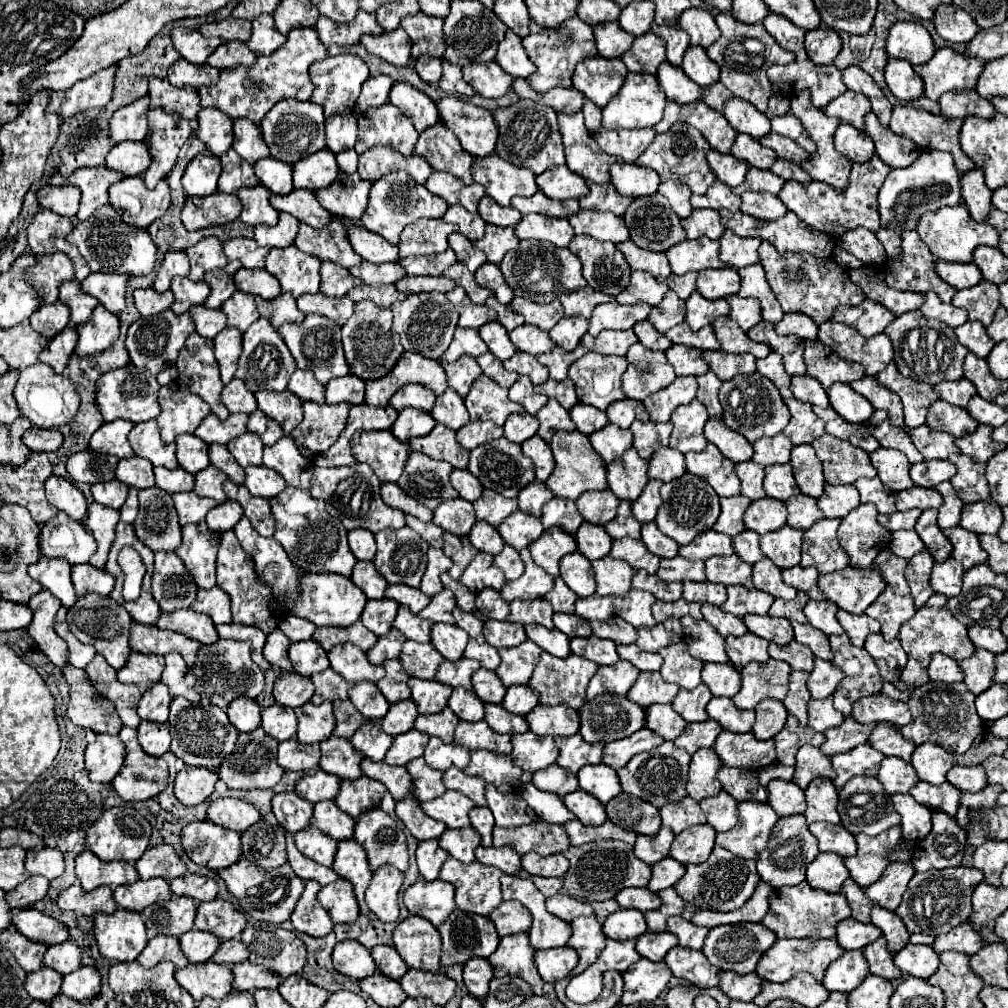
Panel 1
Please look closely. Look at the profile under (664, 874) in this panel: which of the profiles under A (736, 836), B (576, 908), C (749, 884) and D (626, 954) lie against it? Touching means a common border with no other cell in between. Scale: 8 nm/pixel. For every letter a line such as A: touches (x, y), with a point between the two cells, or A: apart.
A: apart
B: apart
C: touches (680, 877)
D: apart

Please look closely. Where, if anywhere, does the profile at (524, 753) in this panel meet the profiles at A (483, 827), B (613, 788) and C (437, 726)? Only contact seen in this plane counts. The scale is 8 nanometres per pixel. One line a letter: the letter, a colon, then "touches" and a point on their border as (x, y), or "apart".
A: apart
B: apart
C: apart

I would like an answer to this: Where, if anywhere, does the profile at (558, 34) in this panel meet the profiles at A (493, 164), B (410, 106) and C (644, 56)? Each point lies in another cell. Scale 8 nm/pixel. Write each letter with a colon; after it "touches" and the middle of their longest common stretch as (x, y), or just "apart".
A: apart
B: apart
C: apart

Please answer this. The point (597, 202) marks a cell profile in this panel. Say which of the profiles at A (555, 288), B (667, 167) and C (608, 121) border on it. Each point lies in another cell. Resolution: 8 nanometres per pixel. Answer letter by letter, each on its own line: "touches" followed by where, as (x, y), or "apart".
A: apart
B: apart
C: apart

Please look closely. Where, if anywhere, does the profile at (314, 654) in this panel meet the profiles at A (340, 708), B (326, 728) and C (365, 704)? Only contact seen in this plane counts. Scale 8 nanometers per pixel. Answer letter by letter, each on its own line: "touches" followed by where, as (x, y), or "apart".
A: apart
B: apart
C: apart

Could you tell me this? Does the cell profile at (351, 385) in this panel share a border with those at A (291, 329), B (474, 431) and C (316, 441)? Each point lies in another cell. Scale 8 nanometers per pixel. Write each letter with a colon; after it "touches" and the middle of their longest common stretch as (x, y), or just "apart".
A: touches (337, 377)
B: apart
C: touches (338, 403)

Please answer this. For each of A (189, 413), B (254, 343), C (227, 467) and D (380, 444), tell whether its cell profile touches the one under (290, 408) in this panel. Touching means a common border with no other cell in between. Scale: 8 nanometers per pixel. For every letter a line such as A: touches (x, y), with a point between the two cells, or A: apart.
A: apart
B: touches (270, 389)
C: apart
D: apart

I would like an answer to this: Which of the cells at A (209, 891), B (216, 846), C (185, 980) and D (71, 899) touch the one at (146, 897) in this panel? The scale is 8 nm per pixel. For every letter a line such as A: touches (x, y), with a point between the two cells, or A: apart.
A: touches (170, 888)
B: apart
C: apart
D: touches (113, 898)

